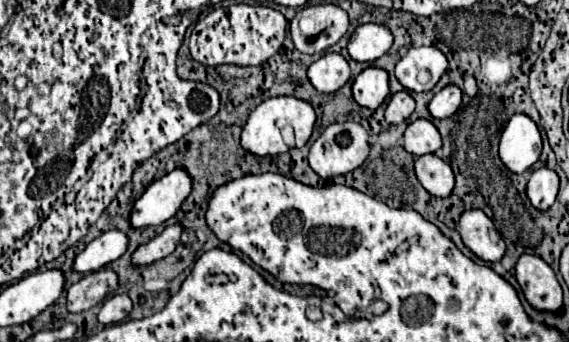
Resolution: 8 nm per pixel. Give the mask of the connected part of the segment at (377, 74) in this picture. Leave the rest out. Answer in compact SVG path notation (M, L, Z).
M370 66L366 70L362 70L354 84L352 84L352 94L354 100L362 106L362 108L370 108L376 110L388 96L388 74L382 68Z

